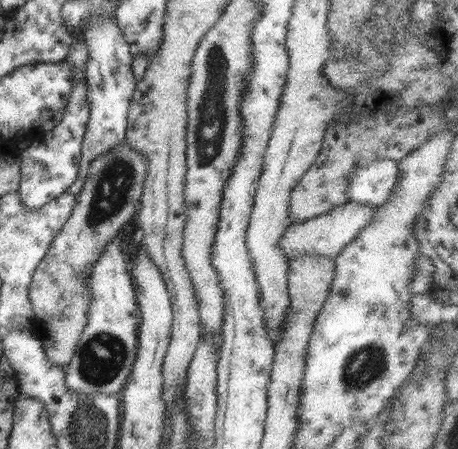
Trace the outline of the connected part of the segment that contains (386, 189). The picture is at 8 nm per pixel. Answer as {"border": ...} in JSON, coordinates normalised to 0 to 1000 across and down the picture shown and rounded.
{"border":[[[838,352],[790,370],[769,388],[760,450],[838,457],[871,419],[873,376],[860,356]]]}

